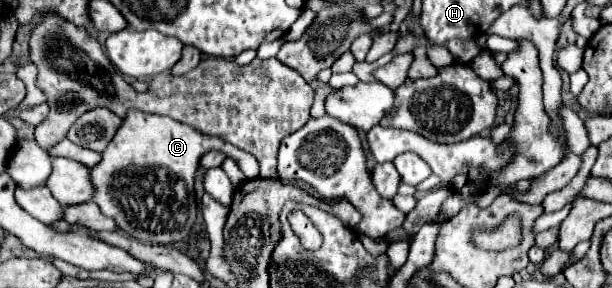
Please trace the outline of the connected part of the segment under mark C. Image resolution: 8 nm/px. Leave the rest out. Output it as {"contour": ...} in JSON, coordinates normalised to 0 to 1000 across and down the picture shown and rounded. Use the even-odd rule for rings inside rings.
{"contour":[[[209,385],[193,469],[167,531],[167,559],[150,587],[150,635],[157,635],[157,691],[170,747],[190,760],[193,788],[235,844],[278,851],[301,837],[320,774],[324,712],[317,670],[317,608],[327,552],[340,524],[366,524],[381,549],[405,625],[423,615],[423,566],[410,535],[392,524],[359,476],[333,469],[310,434],[291,427],[278,406],[242,399],[232,385]],[[232,594],[261,594],[242,635],[229,635]]]}

